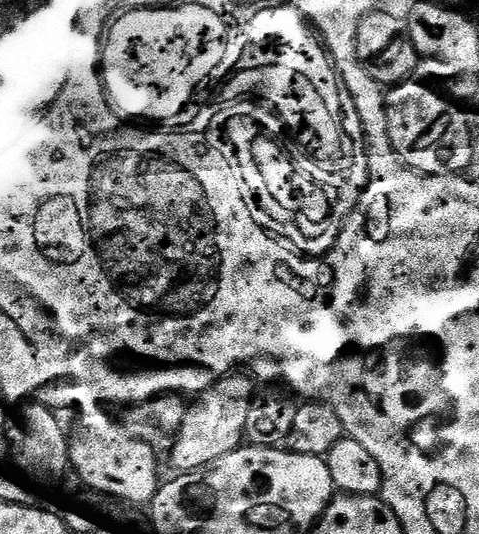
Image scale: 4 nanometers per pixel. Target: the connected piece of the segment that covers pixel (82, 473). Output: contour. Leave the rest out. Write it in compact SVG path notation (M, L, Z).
M97 405L95 407L85 407L79 412L80 420L76 423L76 432L74 430L71 432L68 444L68 461L71 470L74 475L76 471L77 477L92 490L89 492L111 497L124 505L132 505L128 503L151 504L153 497L160 492L162 486L160 463L156 460L157 448L151 443L133 437L123 422L119 418L115 419L108 411L111 410Z

